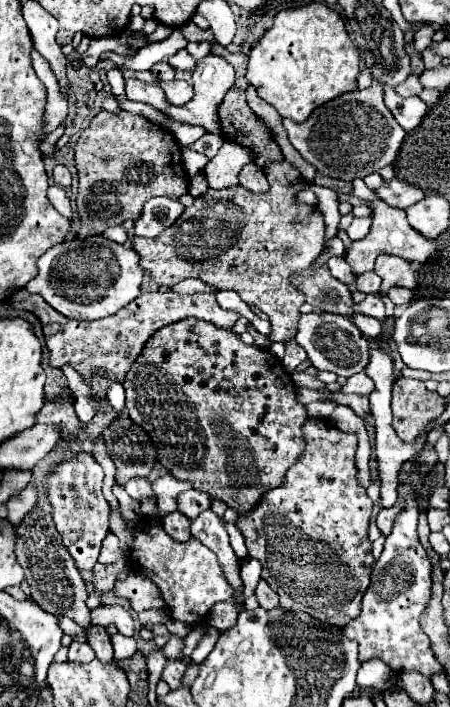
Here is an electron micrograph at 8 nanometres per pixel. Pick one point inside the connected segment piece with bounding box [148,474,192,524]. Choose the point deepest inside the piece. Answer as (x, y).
(167, 487)

